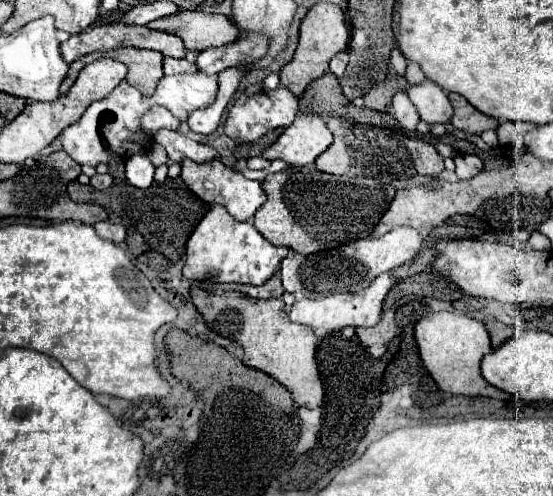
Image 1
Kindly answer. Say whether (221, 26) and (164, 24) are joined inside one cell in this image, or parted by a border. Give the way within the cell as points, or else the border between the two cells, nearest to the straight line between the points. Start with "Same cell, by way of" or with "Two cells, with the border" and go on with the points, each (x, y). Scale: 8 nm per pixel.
Same cell, by way of (193, 25)

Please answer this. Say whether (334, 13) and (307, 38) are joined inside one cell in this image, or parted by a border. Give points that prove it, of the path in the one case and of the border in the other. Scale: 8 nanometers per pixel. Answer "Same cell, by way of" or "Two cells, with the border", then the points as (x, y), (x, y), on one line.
Same cell, by way of (319, 25)

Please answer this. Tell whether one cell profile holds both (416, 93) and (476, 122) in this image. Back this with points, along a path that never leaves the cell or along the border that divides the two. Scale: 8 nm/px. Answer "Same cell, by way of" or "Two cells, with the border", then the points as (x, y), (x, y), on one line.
Two cells, with the border (448, 92), (449, 101), (451, 102), (451, 105), (454, 109), (454, 115), (451, 119), (451, 122)

